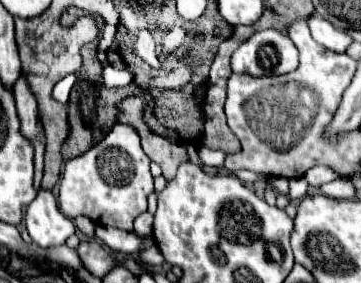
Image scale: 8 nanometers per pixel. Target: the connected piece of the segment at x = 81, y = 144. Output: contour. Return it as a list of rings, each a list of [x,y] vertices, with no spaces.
[[[99,38],[94,42],[86,44],[82,48],[82,58],[84,64],[80,68],[78,80],[70,92],[70,100],[68,100],[68,122],[70,122],[70,136],[66,138],[64,146],[62,146],[62,156],[64,160],[70,160],[74,156],[84,154],[88,148],[92,148],[96,142],[100,142],[110,128],[116,124],[114,122],[114,112],[116,112],[116,104],[126,98],[128,94],[140,94],[142,90],[136,84],[128,84],[124,88],[106,88],[102,84],[102,64],[96,56],[96,46],[98,46]]]

